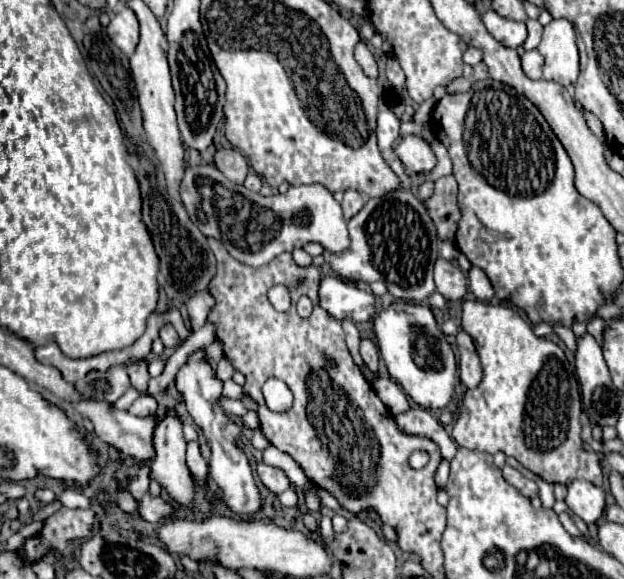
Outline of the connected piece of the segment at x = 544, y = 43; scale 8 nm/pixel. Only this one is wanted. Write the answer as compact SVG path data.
M552 19L544 27L538 51L544 57L544 79L556 81L566 89L576 85L580 63L576 33L570 21Z

